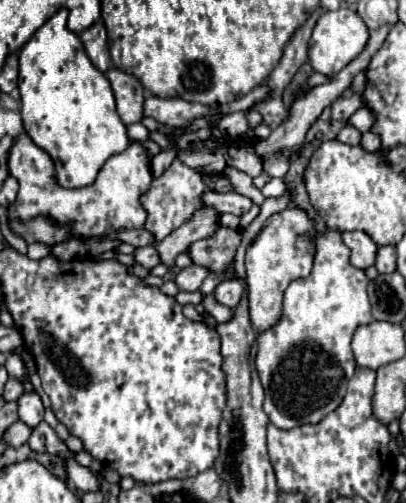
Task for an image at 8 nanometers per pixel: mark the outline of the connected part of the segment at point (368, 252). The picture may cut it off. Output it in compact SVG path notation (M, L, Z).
M342 232L342 240L352 250L352 256L350 256L352 266L356 266L360 270L374 266L378 246L374 244L374 240L368 234L364 234L364 232Z

